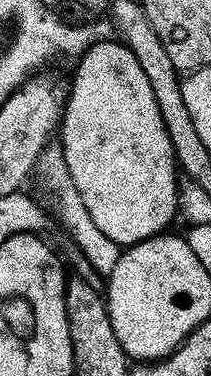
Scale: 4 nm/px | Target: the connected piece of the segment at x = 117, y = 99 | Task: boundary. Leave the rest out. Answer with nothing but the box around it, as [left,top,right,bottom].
[59,39,179,247]

